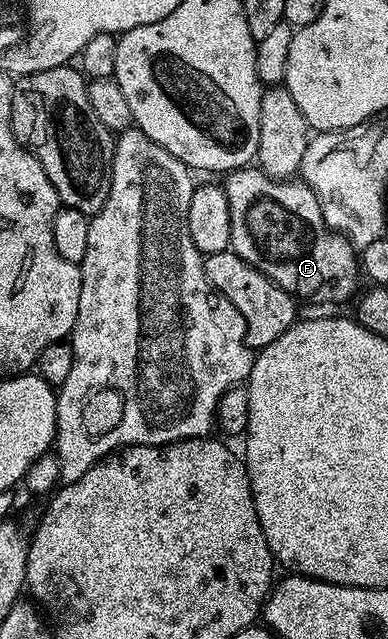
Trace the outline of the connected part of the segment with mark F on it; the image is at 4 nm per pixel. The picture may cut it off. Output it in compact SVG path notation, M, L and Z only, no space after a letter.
M253 165L242 167L240 171L230 171L224 179L223 186L231 215L229 246L239 258L247 261L247 265L266 275L275 285L279 285L279 289L301 301L314 299L317 303L345 303L358 294L358 252L344 235L325 226L319 201L305 182L270 179Z

